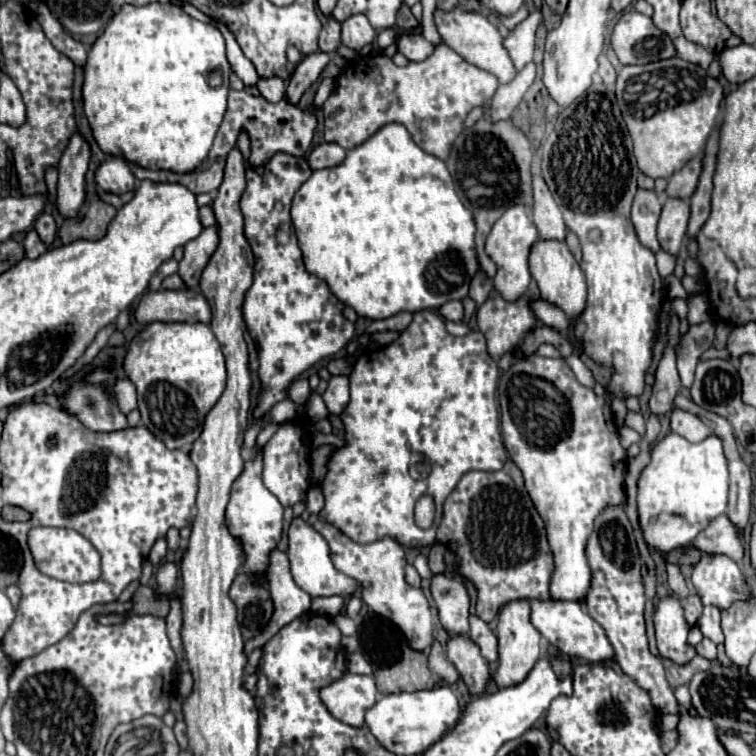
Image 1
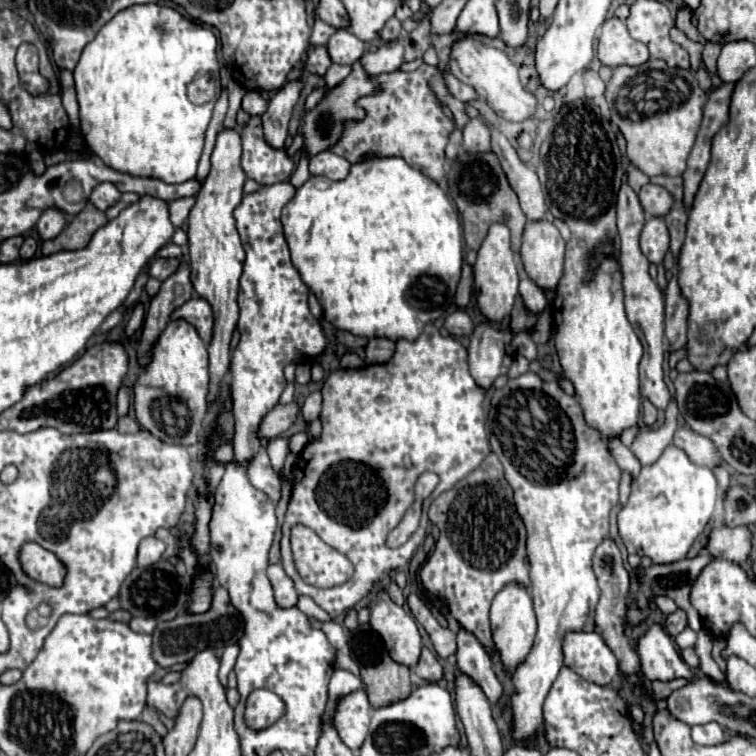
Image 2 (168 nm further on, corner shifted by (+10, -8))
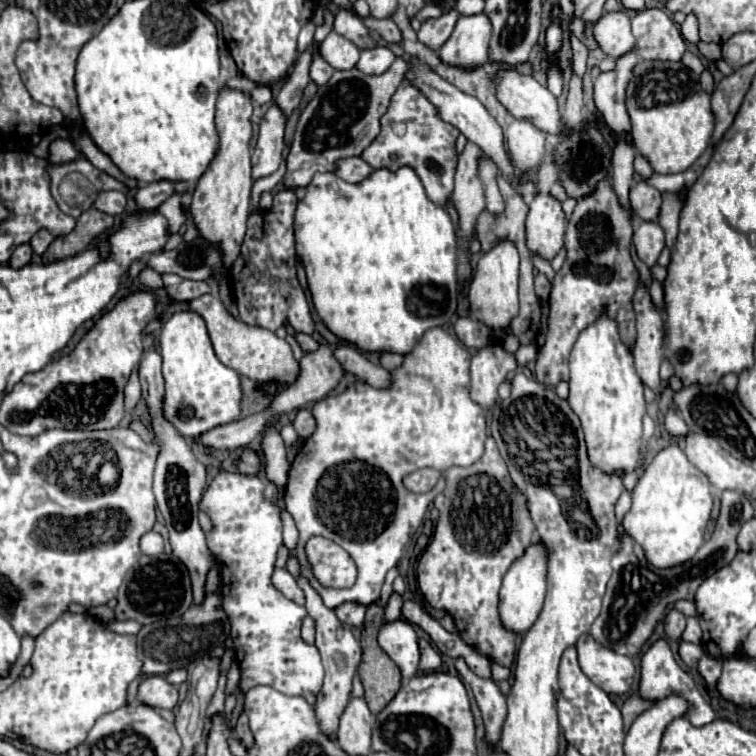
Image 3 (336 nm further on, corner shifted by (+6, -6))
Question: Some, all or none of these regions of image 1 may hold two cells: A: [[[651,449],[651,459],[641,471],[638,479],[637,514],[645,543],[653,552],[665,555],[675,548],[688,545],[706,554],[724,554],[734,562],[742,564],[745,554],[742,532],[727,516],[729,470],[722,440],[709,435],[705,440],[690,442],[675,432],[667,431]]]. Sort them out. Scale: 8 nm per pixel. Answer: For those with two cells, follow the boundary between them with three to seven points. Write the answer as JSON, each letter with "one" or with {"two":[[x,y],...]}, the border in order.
{"A":{"two":[[725,513],[717,515],[694,538],[692,544]]}}

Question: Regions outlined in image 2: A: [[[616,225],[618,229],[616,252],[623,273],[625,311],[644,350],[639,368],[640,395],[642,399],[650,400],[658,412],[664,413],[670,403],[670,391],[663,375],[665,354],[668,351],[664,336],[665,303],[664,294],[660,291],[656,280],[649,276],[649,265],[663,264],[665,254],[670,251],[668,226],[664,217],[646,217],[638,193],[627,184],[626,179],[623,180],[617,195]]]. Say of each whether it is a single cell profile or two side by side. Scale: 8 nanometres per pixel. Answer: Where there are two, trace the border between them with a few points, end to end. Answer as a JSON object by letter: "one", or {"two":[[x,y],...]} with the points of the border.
{"A":{"two":[[647,218],[640,232],[639,244],[642,254],[650,263]]}}

